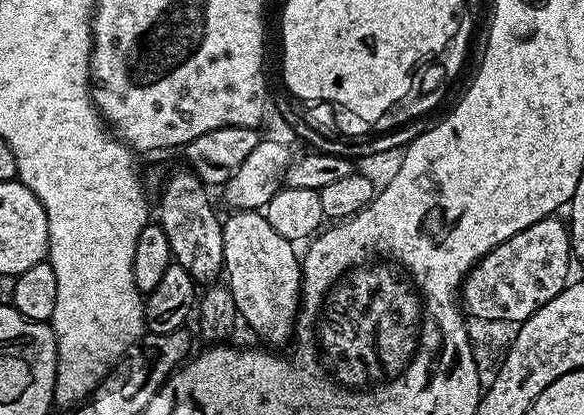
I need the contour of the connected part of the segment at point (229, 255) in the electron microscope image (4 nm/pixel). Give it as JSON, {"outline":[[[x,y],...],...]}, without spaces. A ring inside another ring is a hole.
{"outline":[[[238,210],[230,213],[230,218],[224,219],[223,236],[223,274],[227,285],[234,297],[235,308],[240,321],[250,326],[265,342],[270,342],[270,347],[281,348],[285,341],[288,343],[294,337],[297,325],[297,315],[301,305],[301,264],[299,254],[296,254],[294,243],[289,242],[271,224],[267,224],[264,213],[256,210]]]}

